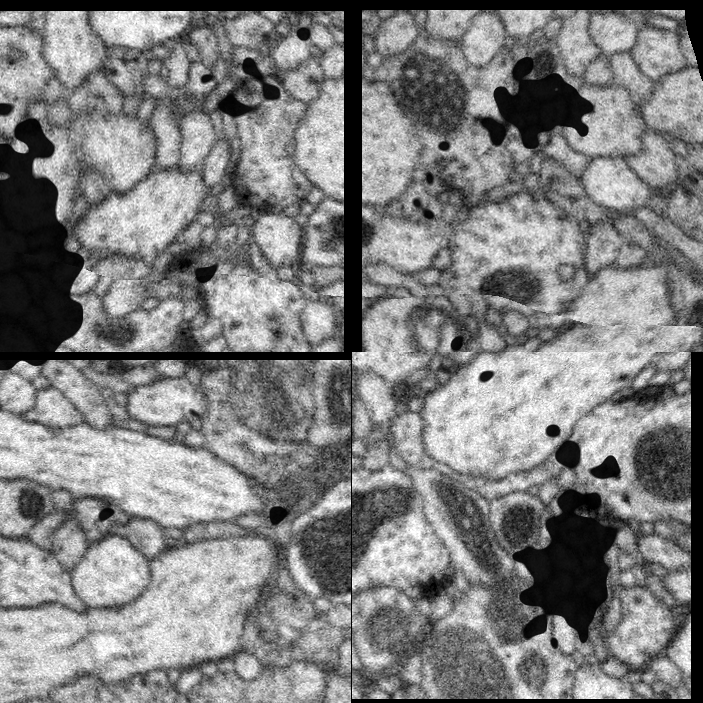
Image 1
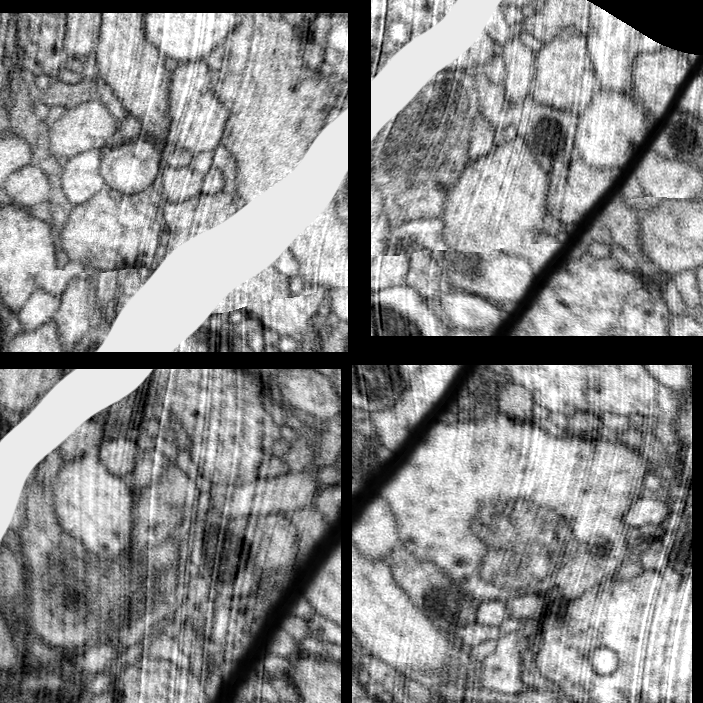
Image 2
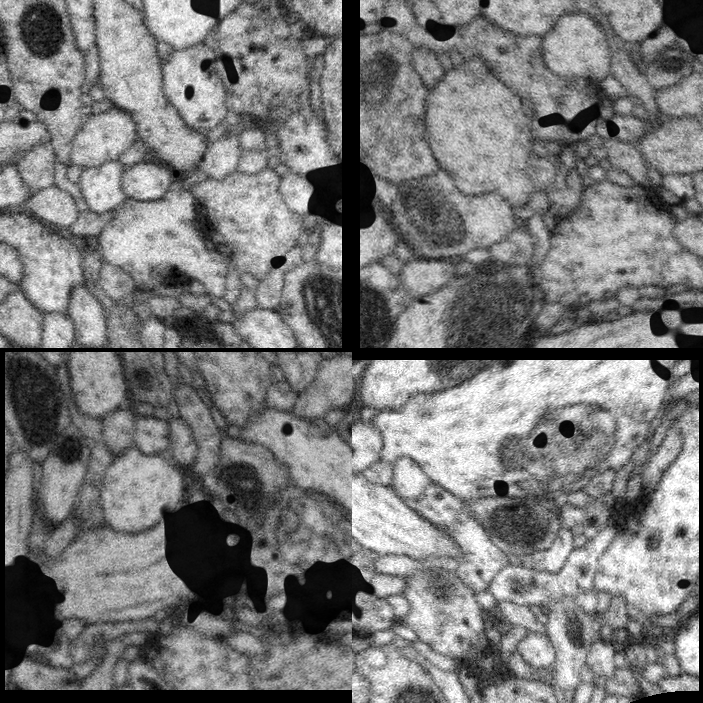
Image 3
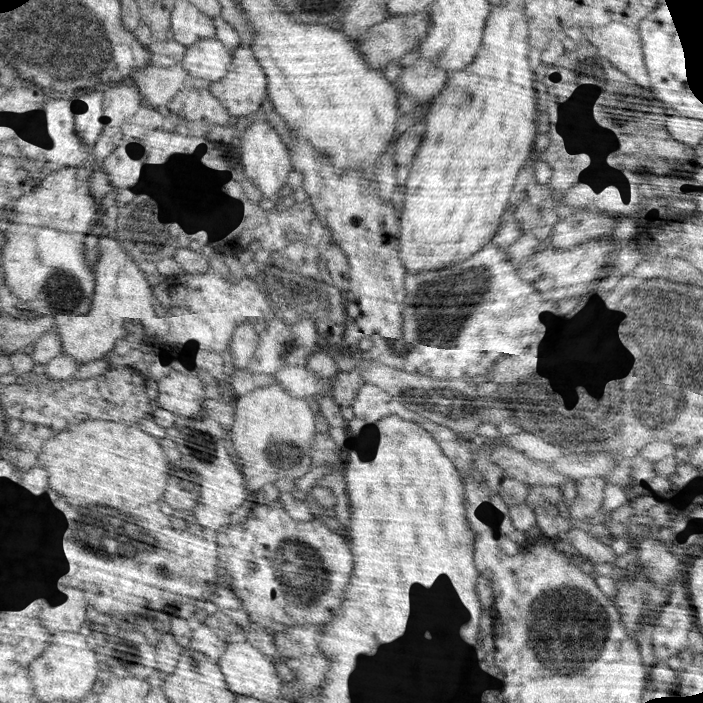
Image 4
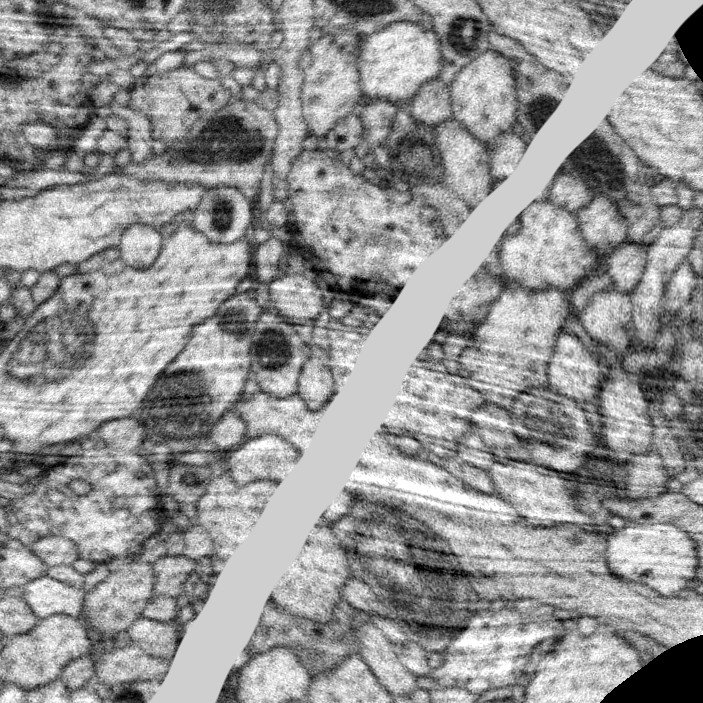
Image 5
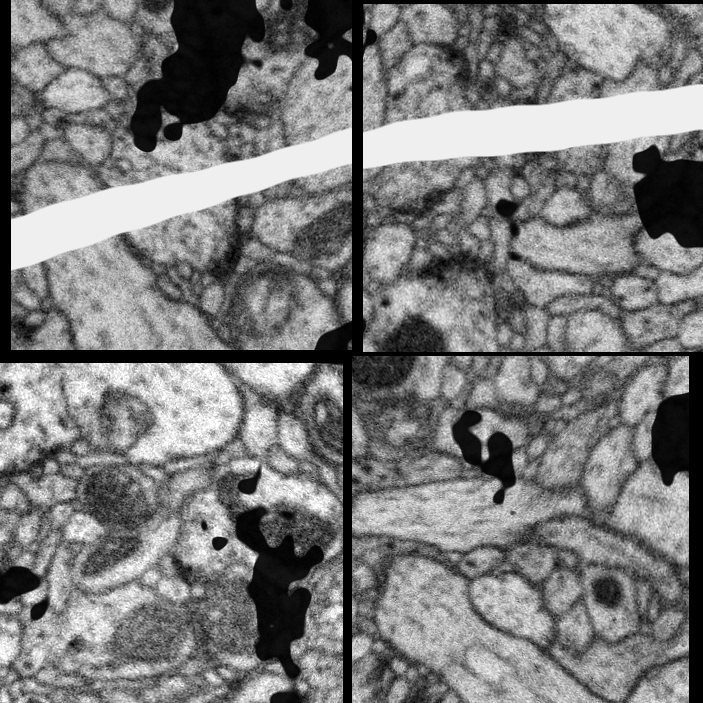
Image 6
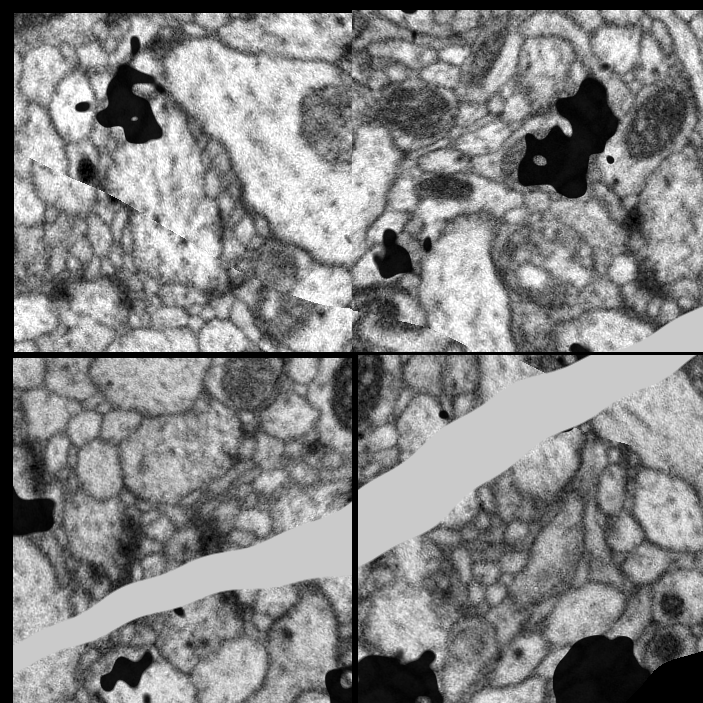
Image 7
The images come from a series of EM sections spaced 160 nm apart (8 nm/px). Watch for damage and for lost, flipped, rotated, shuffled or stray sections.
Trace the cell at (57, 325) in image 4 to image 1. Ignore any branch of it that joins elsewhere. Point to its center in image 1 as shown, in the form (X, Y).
(151, 218)

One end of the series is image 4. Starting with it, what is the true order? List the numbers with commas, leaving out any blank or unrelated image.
4, 1, 6, 7, 3, 2, 5

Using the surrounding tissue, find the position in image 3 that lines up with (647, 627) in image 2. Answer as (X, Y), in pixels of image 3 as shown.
(691, 496)

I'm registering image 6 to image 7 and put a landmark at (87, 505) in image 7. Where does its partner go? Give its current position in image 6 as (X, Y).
(456, 8)

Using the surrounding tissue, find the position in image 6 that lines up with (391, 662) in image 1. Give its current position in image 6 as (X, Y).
(239, 646)

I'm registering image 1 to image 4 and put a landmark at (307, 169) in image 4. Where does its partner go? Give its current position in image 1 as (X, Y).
(170, 437)

